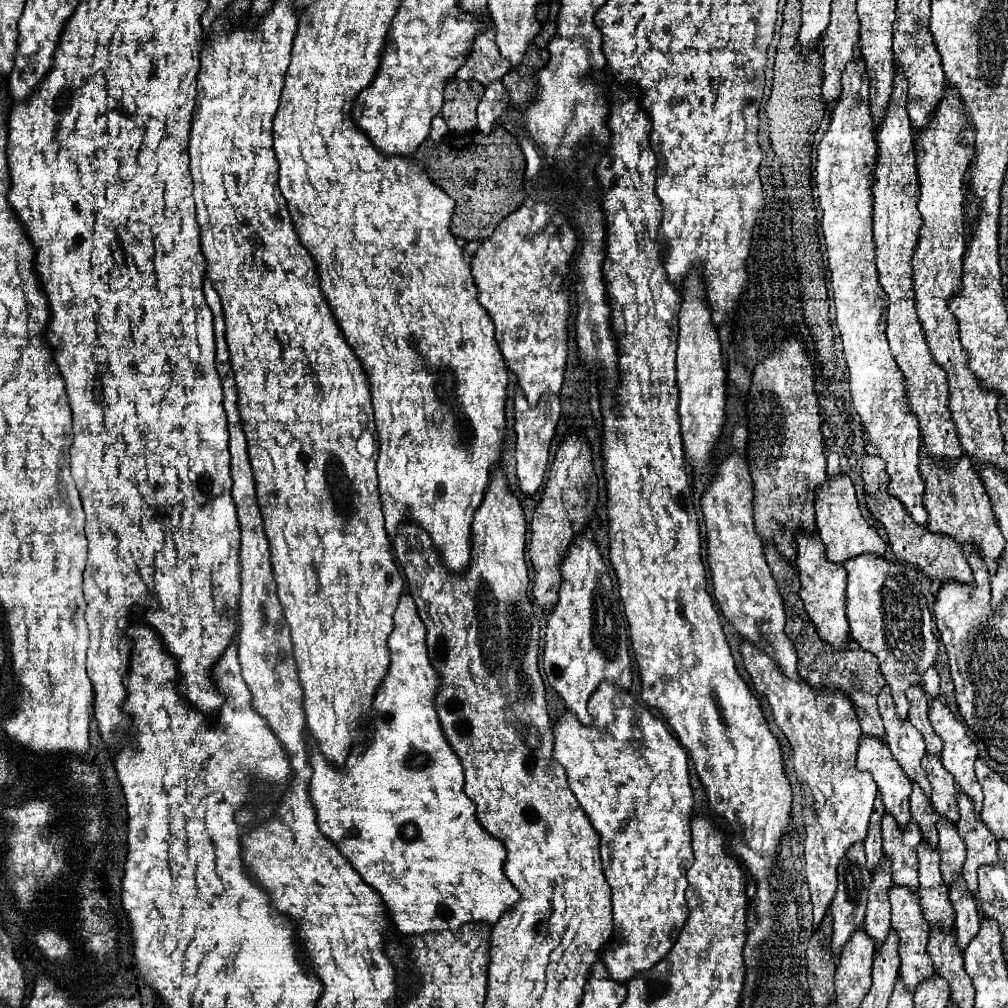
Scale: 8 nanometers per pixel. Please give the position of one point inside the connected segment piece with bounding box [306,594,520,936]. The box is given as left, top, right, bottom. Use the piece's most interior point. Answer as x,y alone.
402,788

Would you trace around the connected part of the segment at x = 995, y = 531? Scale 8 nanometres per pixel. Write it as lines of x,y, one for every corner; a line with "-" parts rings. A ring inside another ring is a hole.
920,448
920,476
926,484
924,492
924,508
928,512
928,530
938,534
948,534
962,546
976,546
984,560
992,566
998,562
1002,550
1004,550
1004,536
1000,528
996,526
990,498
984,492
984,484
978,478
978,472
974,470
968,456
960,456
950,462
950,466
942,466
936,458
932,458
926,448

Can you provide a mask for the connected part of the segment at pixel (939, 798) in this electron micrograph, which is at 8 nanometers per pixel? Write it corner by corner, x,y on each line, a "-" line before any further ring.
926,754
922,760
922,768
926,770
932,784
932,804
934,810
952,822
958,820
958,804
956,804
956,788
952,774
942,766
940,754

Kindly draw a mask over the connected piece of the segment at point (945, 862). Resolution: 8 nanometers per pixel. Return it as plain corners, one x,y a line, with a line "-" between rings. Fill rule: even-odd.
940,818
936,824
936,830
940,836
938,850
942,854
940,870
942,870
944,882
950,886
956,880
956,876
962,872
962,864
966,860
966,848
964,848
964,840
956,832
956,824
948,824
948,820

